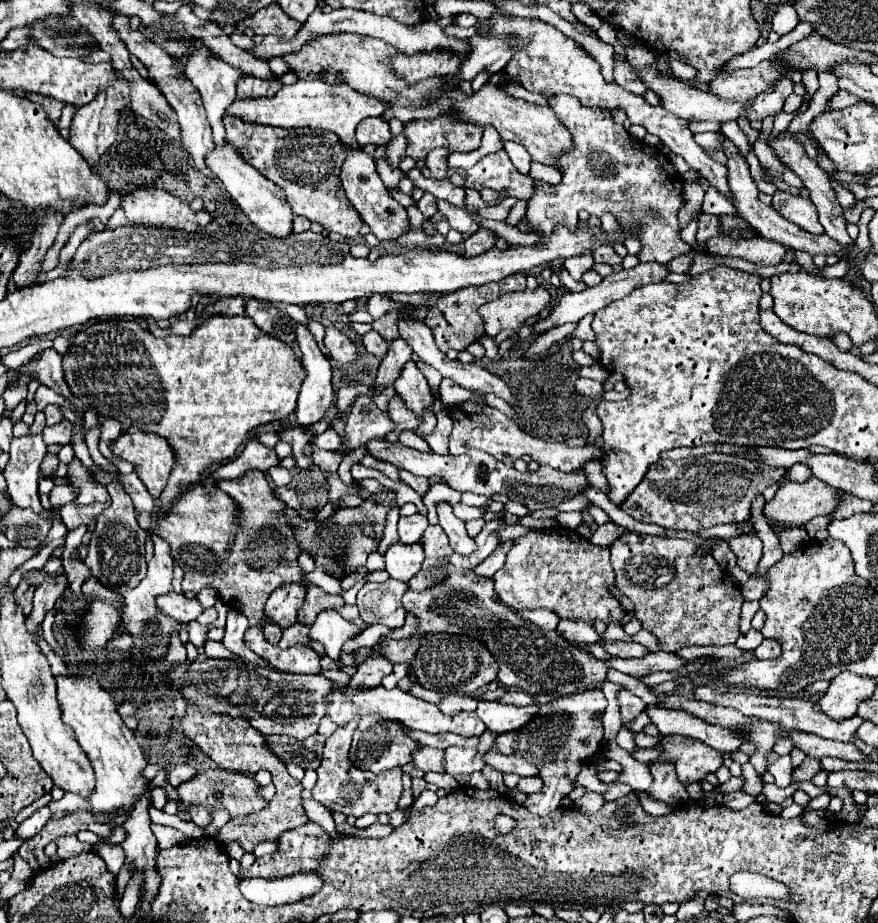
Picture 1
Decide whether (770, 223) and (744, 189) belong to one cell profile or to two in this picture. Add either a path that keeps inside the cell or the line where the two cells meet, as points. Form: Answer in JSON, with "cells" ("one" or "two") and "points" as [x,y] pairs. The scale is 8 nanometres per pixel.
{"cells":"one","points":[[765,224],[749,213]]}

